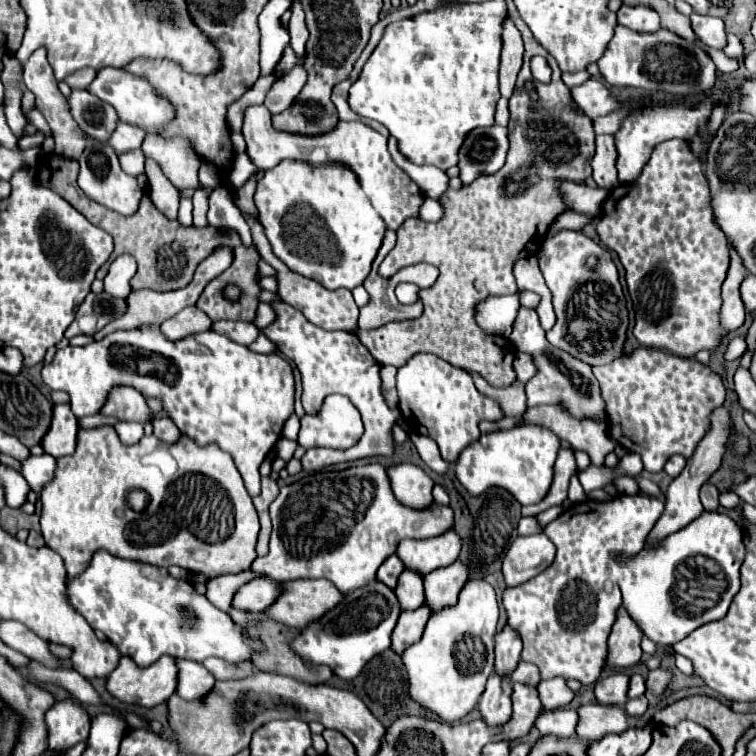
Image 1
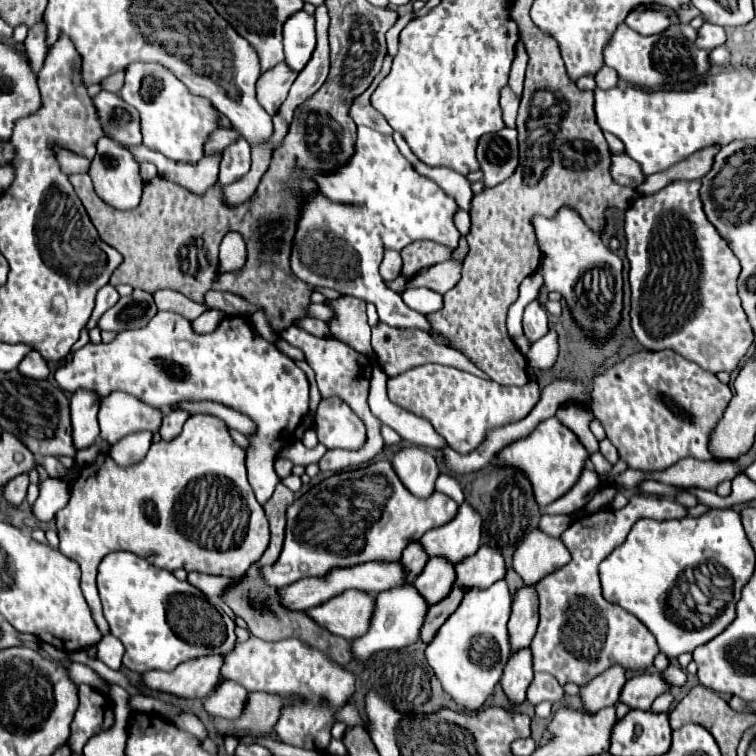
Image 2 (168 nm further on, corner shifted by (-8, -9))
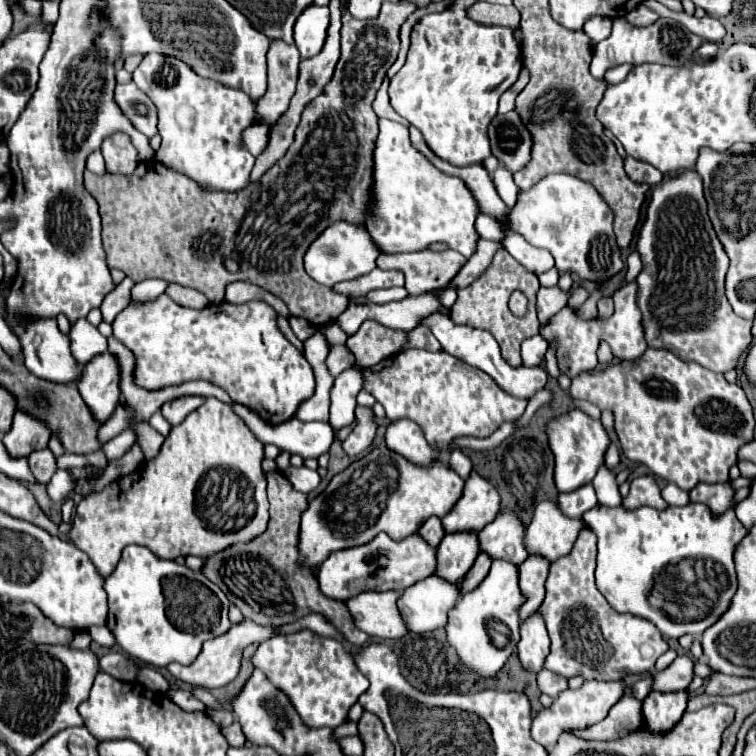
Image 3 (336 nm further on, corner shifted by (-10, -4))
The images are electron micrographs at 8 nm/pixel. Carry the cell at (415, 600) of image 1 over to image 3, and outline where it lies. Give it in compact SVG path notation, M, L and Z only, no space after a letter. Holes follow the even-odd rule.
M476 532L468 534L448 534L436 548L436 572L450 582L460 582L478 556Z

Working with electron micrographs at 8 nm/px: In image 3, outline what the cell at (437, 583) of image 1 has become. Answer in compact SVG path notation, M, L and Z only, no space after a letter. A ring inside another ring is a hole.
M502 510L494 522L478 532L480 552L488 554L492 560L506 558L506 562L514 562L516 566L528 558L522 538L524 526L510 510Z

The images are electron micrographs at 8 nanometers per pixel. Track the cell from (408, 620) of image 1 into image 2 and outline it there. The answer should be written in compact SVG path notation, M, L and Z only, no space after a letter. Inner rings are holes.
M454 585L454 589L450 591L450 595L448 595L446 599L442 599L442 601L436 603L436 605L432 605L432 611L428 611L428 619L426 619L426 623L424 623L424 631L422 631L422 637L420 637L422 641L430 643L430 639L432 639L434 633L436 633L436 629L440 629L440 625L450 617L450 613L458 609L458 605L460 605L464 593L466 593L464 587Z

